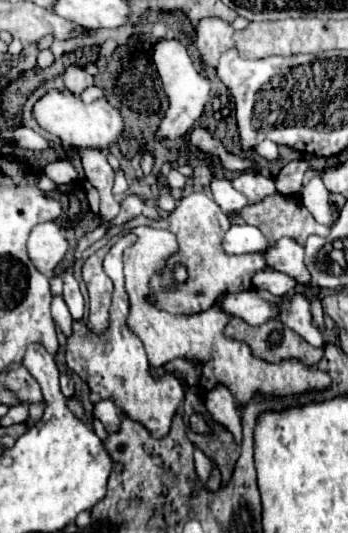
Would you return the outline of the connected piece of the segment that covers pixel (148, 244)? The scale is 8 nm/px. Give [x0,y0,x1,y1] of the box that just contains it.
[123,226,331,404]

